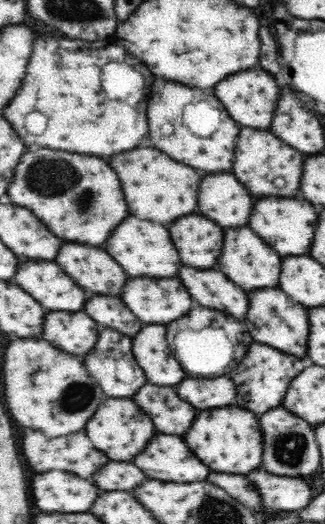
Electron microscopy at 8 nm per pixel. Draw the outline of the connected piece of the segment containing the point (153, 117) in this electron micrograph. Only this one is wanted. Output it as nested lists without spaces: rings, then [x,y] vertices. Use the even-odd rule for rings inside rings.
[[[159,76],[154,77],[150,88],[148,100],[148,122],[150,122],[150,140],[154,146],[158,146],[162,152],[172,156],[174,160],[180,160],[192,168],[204,170],[204,172],[228,172],[232,170],[234,164],[234,150],[236,150],[236,140],[240,136],[240,126],[228,116],[229,112],[214,94],[200,92],[198,88],[182,86],[178,82],[168,82]],[[196,100],[196,102],[192,102]],[[188,104],[188,110],[186,105]],[[184,116],[196,116],[196,120],[206,128],[204,134],[196,134],[188,128]]]

